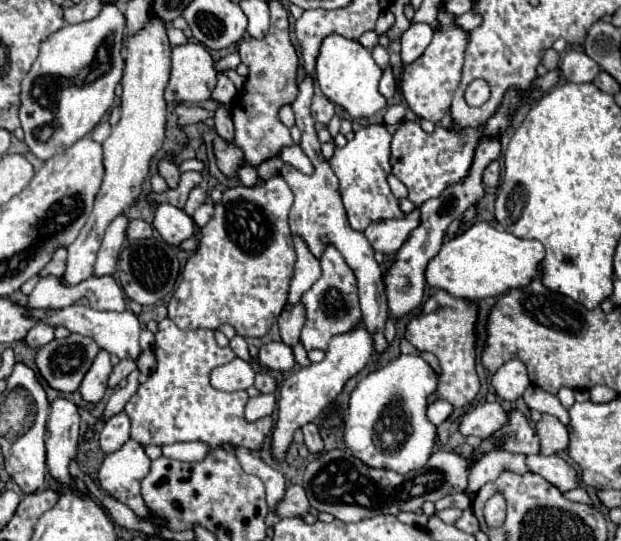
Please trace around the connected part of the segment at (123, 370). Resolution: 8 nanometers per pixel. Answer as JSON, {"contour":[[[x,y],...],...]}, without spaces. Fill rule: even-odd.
{"contour":[[[125,358],[117,366],[113,366],[113,372],[109,376],[109,388],[115,388],[119,384],[119,380],[127,378],[135,368],[137,368],[137,362],[131,360],[131,358]]]}

